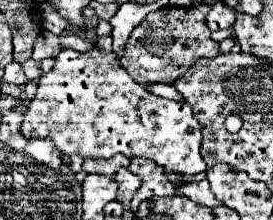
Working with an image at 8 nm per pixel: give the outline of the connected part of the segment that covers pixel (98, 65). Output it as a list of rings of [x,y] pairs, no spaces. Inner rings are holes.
[[[96,45],[86,51],[60,49],[56,55],[54,67],[42,75],[36,99],[28,103],[28,113],[24,115],[20,133],[26,139],[52,139],[56,147],[66,155],[82,155],[90,159],[112,159],[122,153],[128,159],[144,157],[156,161],[160,167],[166,167],[170,173],[178,175],[196,175],[206,171],[206,163],[200,155],[202,135],[200,125],[192,115],[192,107],[182,101],[170,101],[148,93],[120,67],[114,53],[102,53]]]

